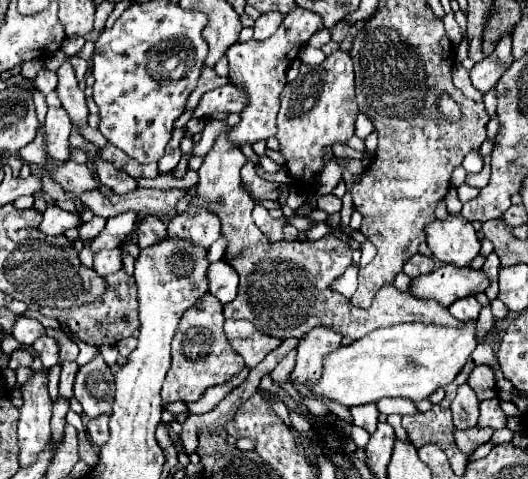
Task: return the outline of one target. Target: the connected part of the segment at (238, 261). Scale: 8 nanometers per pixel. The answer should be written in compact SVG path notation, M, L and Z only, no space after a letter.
M223 130L213 148L209 150L209 154L203 158L203 166L199 170L199 196L191 202L193 206L203 206L209 208L211 212L217 212L221 218L221 230L223 236L229 240L229 248L225 254L225 260L235 266L235 270L241 276L241 284L239 284L239 292L237 298L225 306L225 318L245 318L249 320L259 332L265 332L269 336L277 336L281 340L287 338L301 338L305 336L305 332L309 332L309 328L315 328L317 324L333 324L333 328L337 328L337 332L341 332L343 336L349 336L351 340L363 338L365 334L377 330L377 328L385 328L385 326L395 326L395 324L405 324L405 322L421 322L421 324L437 324L437 326L453 326L453 328L461 328L463 324L453 318L449 314L447 308L443 308L441 304L437 304L437 300L421 300L409 294L399 292L393 286L385 286L381 288L381 292L377 292L373 304L369 310L357 308L353 306L349 300L345 300L339 292L335 292L331 288L333 280L337 276L341 276L345 272L345 268L351 264L351 248L339 240L337 236L325 236L317 242L269 242L263 232L255 226L253 218L251 218L251 210L255 208L253 200L245 194L243 186L241 186L241 168L247 162L247 158L243 156L241 148L235 146L229 138L227 138L227 130Z

